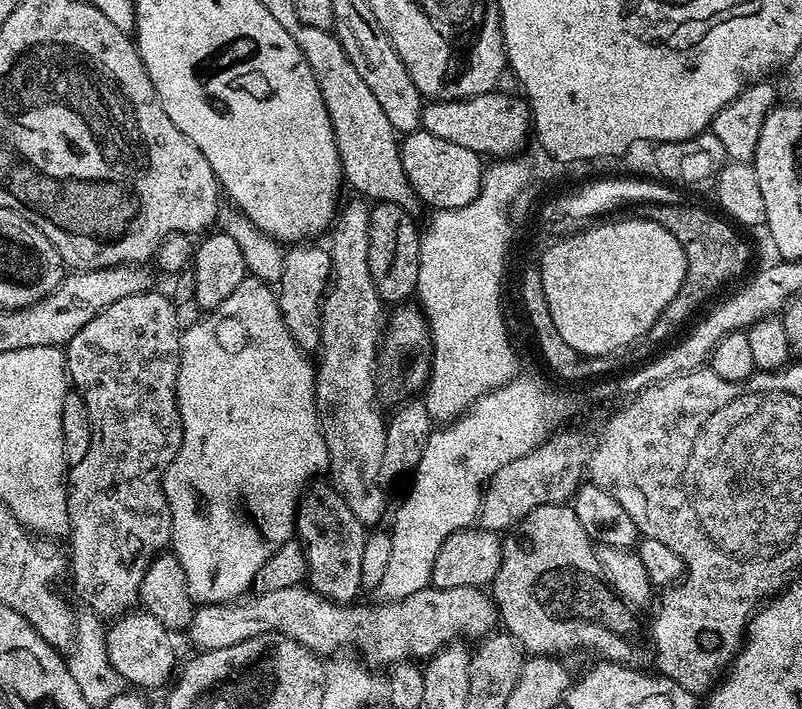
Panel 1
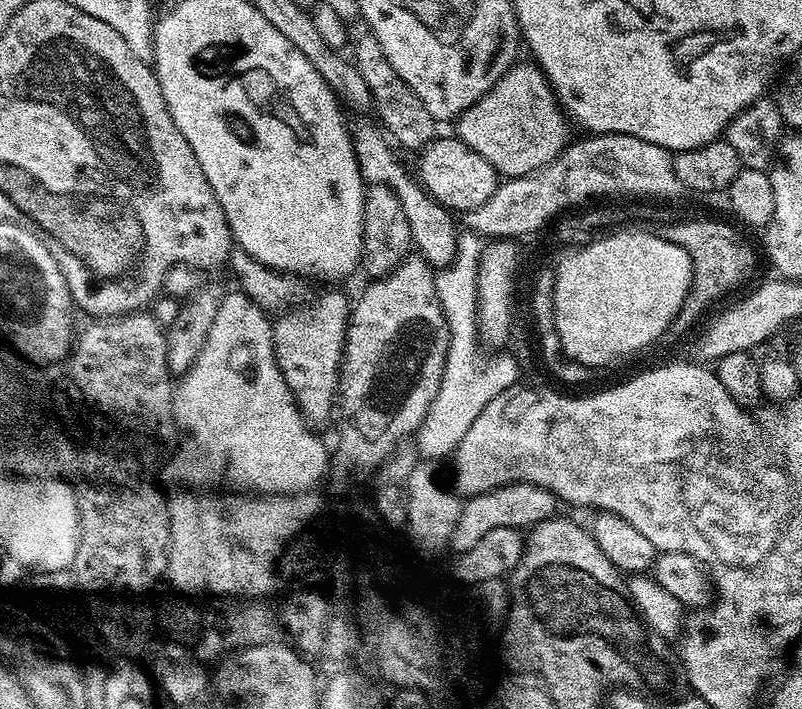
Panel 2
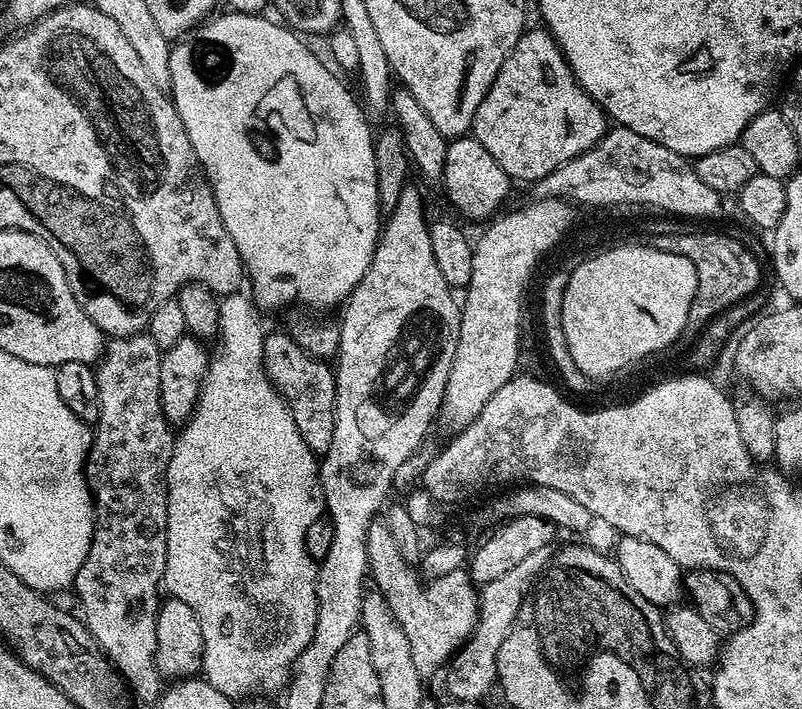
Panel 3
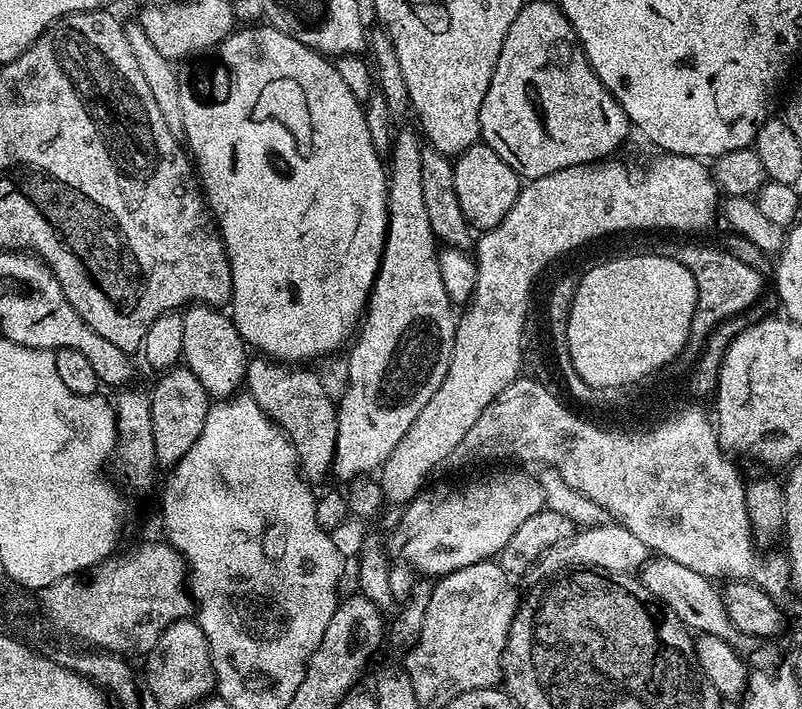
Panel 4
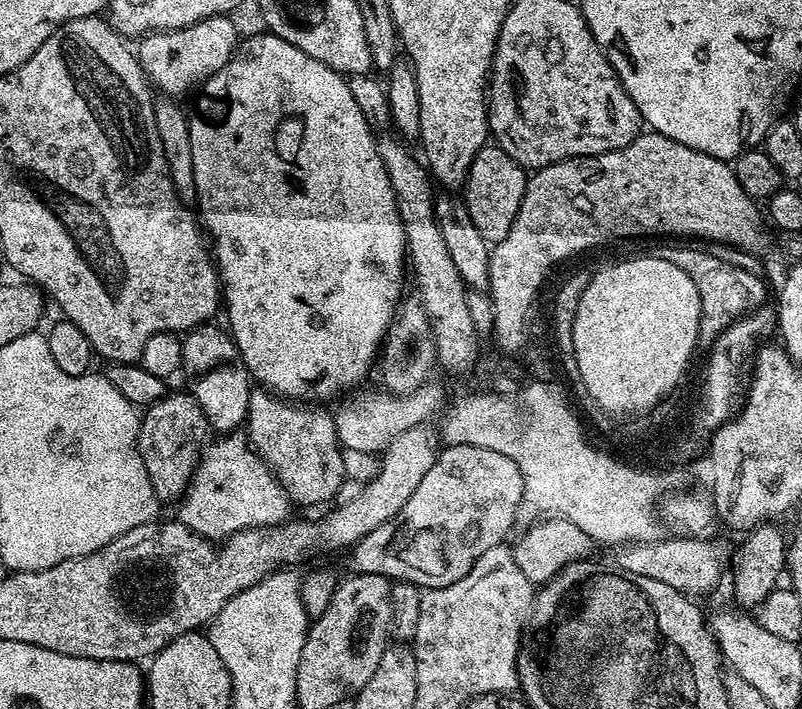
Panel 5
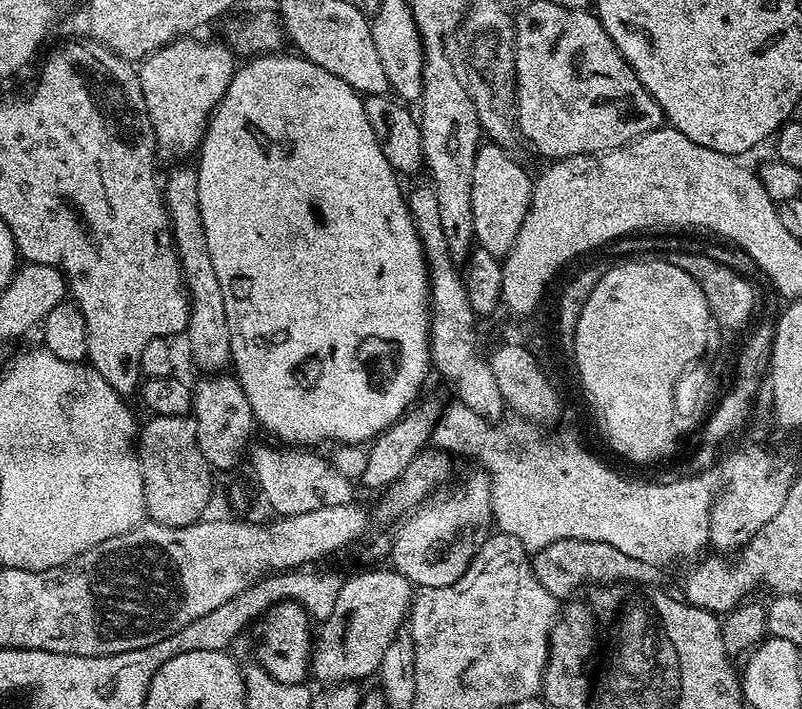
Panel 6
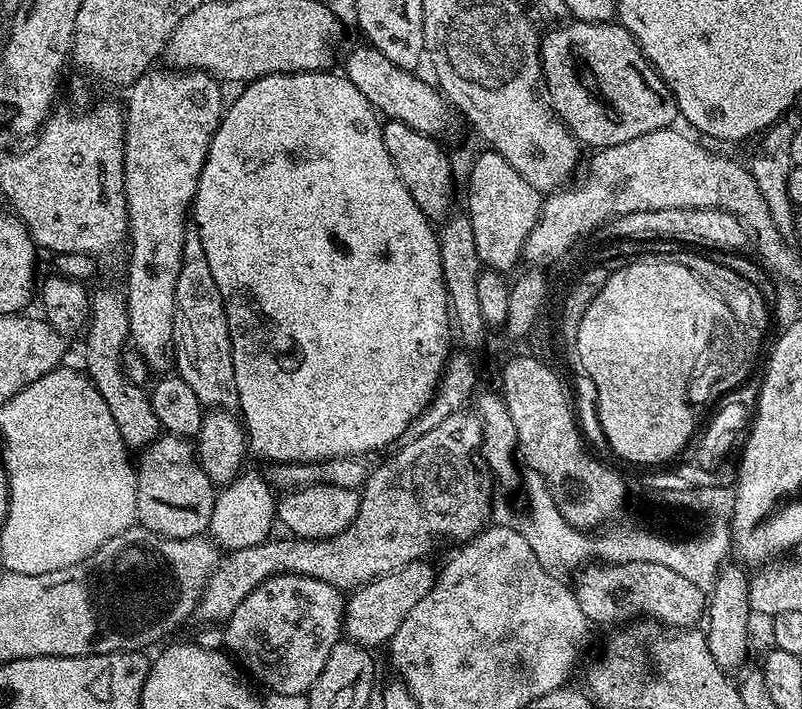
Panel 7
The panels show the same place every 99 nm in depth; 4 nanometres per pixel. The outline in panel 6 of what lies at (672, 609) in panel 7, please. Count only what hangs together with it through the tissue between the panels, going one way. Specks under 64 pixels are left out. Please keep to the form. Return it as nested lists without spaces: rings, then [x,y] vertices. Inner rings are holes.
[[[589,540],[550,542],[550,546],[535,552],[531,557],[530,566],[536,575],[535,583],[546,586],[550,595],[557,598],[568,595],[571,597],[573,595],[571,592],[575,588],[583,589],[589,582],[635,582],[655,585],[661,572],[657,565],[650,562],[638,562],[638,558],[630,558],[630,554],[622,554],[622,550],[614,550],[614,546],[606,542],[590,542]]]

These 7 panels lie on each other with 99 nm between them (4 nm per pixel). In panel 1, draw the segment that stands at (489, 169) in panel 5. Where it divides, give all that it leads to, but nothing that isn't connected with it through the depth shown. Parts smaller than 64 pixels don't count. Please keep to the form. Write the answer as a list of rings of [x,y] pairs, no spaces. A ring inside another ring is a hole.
[[[417,130],[403,137],[400,157],[402,158],[402,170],[406,170],[406,178],[410,178],[410,186],[414,186],[420,201],[427,207],[429,204],[430,209],[462,207],[478,198],[485,170],[485,165],[480,164],[481,153],[466,150],[466,146],[458,146],[454,142],[446,142],[446,138],[434,138],[434,134]]]

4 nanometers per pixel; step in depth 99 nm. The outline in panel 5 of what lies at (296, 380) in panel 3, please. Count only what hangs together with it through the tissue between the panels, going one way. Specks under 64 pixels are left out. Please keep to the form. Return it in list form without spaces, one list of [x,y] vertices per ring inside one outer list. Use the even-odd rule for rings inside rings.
[[[253,390],[250,394],[246,421],[248,441],[268,463],[268,468],[275,474],[277,482],[283,486],[284,493],[293,505],[331,501],[338,486],[342,486],[346,479],[332,412],[324,408],[327,407],[293,402],[267,390]]]

